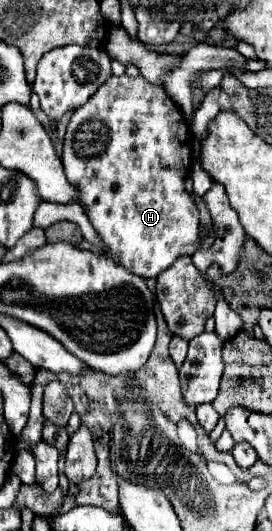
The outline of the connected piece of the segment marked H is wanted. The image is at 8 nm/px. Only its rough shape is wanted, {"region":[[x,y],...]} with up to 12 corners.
{"region":[[111,76],[61,160],[107,258],[155,278],[201,248],[191,132]]}

